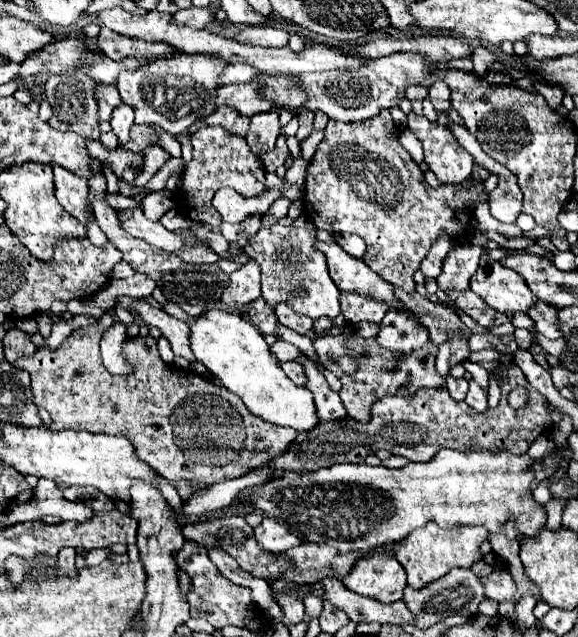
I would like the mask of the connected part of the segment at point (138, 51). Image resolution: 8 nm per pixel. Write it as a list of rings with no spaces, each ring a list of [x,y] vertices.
[[[101,27],[97,37],[97,49],[103,51],[107,57],[115,61],[123,61],[127,57],[145,57],[145,59],[157,59],[157,57],[175,57],[175,49],[165,43],[147,43],[143,39],[131,39],[121,33],[115,33],[107,27]]]

